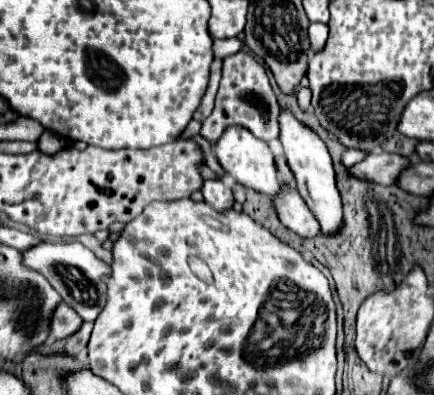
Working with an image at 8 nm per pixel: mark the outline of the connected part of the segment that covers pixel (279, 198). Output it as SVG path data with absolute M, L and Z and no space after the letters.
M282 184L282 188L274 196L270 196L270 206L274 208L280 222L288 230L292 230L304 238L310 238L320 230L316 216L312 214L312 210L308 210L308 206L300 198L298 190L290 184Z

